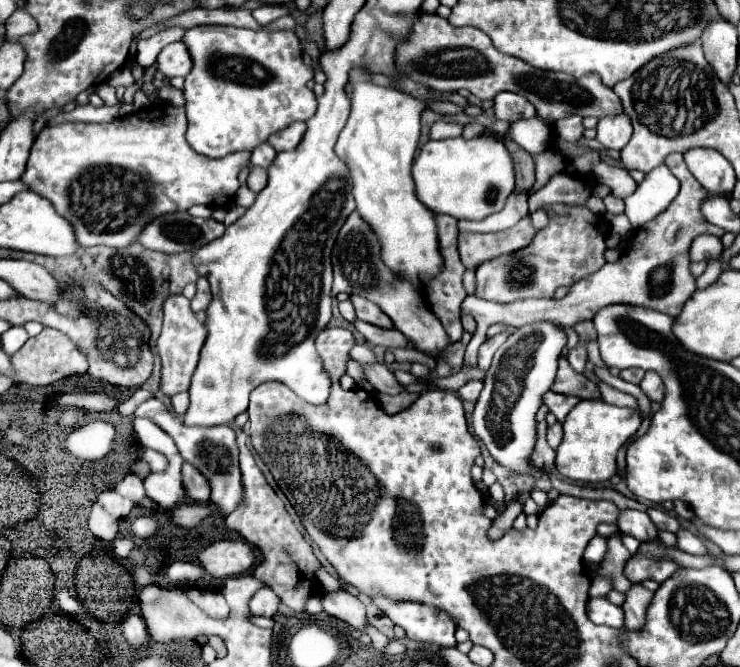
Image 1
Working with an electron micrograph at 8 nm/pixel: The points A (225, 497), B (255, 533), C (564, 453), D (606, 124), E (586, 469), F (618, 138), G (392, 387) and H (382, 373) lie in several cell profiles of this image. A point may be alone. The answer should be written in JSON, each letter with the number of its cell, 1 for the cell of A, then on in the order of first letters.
{"A":1,"B":2,"C":3,"D":4,"E":3,"F":4,"G":5,"H":5}

